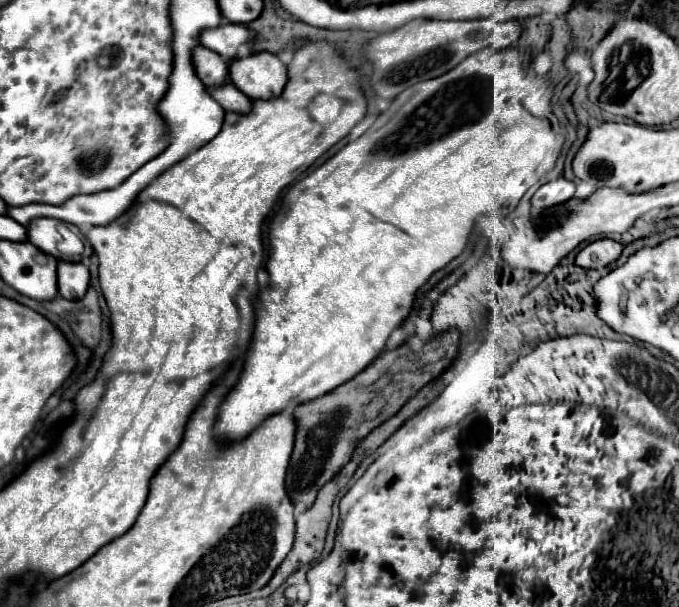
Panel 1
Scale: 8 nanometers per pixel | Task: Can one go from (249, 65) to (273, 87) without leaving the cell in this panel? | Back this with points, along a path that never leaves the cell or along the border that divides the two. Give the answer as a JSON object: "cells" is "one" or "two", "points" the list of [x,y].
{"cells":"one","points":[[257,69],[275,86]]}

